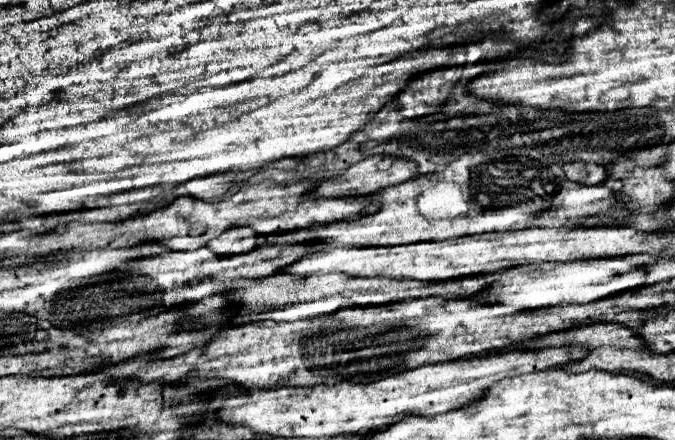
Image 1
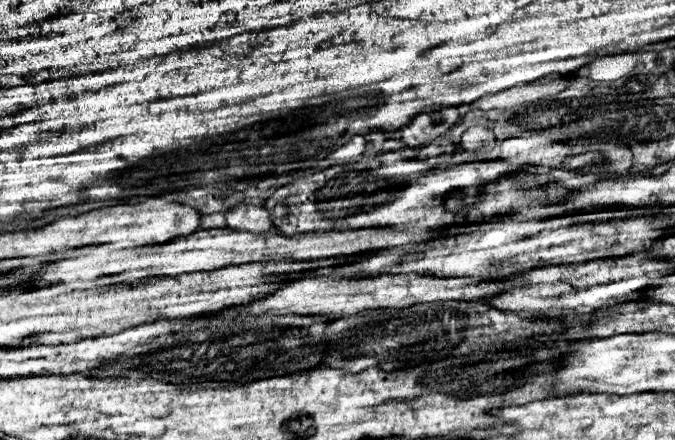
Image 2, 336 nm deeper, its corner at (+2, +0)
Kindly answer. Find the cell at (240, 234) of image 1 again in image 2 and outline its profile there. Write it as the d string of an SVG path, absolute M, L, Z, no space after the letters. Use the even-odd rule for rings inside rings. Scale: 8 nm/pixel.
M235 204L227 214L227 226L233 230L245 230L251 234L263 234L269 232L273 226L271 214L267 212L265 206L255 206L255 204Z

